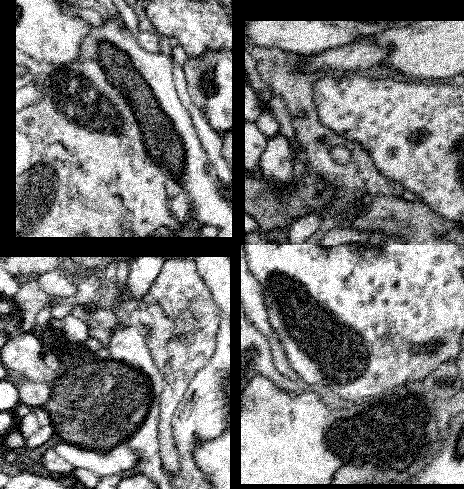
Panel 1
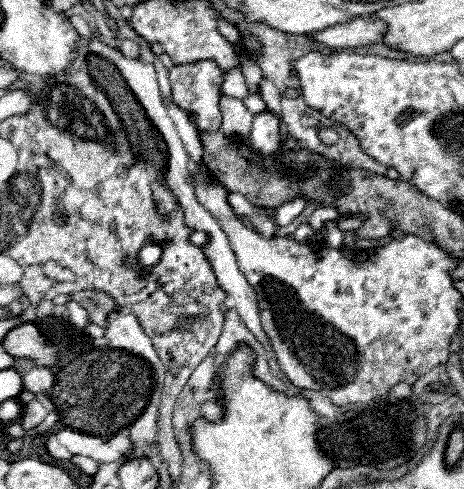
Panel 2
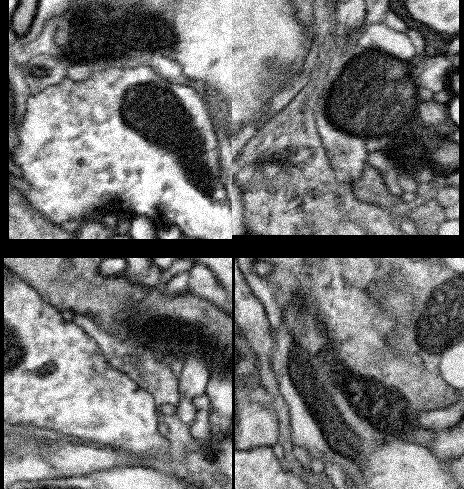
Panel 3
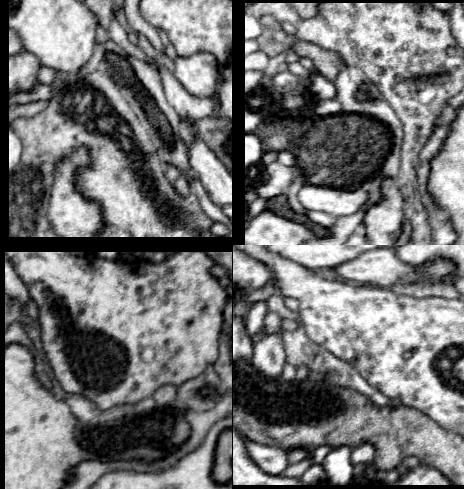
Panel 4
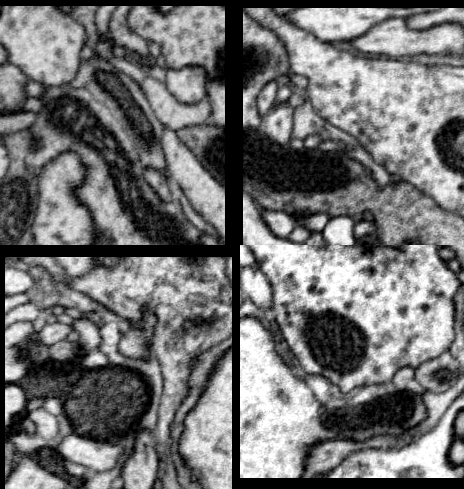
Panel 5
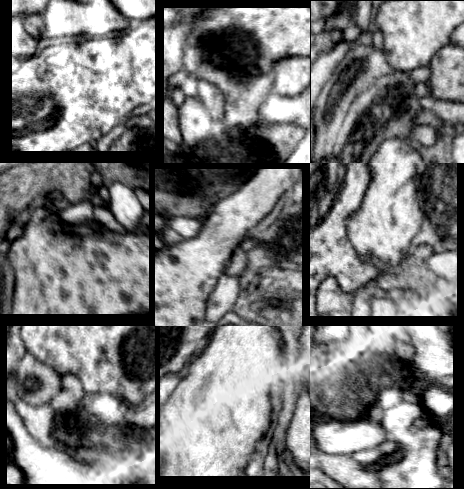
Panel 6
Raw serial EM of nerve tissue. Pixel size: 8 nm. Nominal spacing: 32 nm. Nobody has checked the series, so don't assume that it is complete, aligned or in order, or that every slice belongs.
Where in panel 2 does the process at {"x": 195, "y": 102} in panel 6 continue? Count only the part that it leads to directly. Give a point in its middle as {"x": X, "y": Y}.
{"x": 265, "y": 139}

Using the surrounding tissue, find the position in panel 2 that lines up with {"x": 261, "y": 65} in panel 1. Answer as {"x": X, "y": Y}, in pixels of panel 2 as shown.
{"x": 248, "y": 44}

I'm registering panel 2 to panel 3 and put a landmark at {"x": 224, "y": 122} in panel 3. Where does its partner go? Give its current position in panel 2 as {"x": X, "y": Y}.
{"x": 262, "y": 352}

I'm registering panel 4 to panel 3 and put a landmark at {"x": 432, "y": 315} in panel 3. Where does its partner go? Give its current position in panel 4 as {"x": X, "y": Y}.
{"x": 30, "y": 204}

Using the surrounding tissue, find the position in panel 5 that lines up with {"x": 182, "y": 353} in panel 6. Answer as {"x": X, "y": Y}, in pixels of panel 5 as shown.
{"x": 306, "y": 355}

